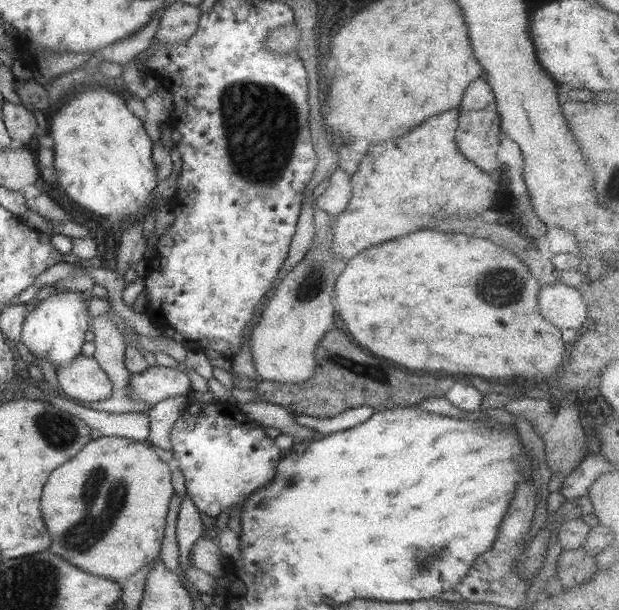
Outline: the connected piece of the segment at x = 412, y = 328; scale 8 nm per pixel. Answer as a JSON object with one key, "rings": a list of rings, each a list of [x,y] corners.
{"rings":[[[425,230],[412,231],[407,236],[399,236],[393,240],[387,240],[383,244],[377,244],[373,248],[363,250],[361,254],[352,256],[342,263],[341,274],[335,280],[334,285],[334,312],[341,316],[341,322],[345,324],[347,332],[353,336],[357,344],[371,350],[377,356],[383,356],[395,364],[401,364],[405,368],[413,370],[441,370],[449,374],[473,374],[473,376],[485,376],[485,378],[505,378],[505,376],[555,376],[561,368],[564,354],[564,343],[561,341],[558,328],[541,318],[537,311],[537,292],[540,286],[531,276],[526,267],[526,260],[519,253],[513,253],[503,248],[501,243],[484,238],[477,234],[477,238],[463,236],[463,234],[435,234]]]}

